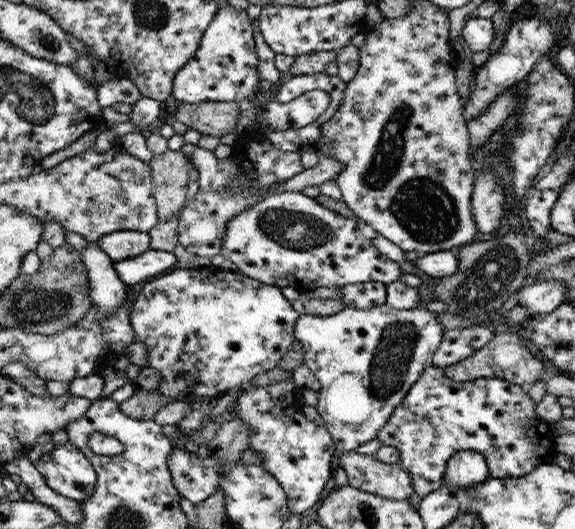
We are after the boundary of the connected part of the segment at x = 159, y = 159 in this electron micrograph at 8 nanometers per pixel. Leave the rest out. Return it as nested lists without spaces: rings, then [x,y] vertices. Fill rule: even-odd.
[[[168,149],[162,154],[154,154],[149,165],[153,169],[153,182],[156,182],[157,210],[161,222],[167,222],[184,208],[187,201],[192,163],[183,151]]]

